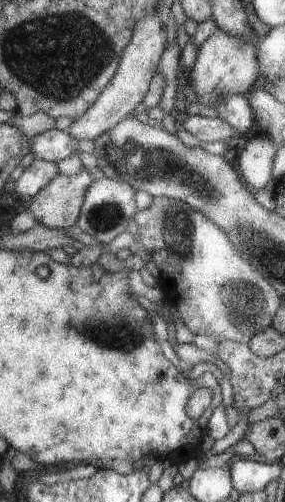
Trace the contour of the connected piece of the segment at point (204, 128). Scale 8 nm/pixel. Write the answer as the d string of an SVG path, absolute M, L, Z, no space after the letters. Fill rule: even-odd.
M190 115L187 121L183 123L183 127L203 142L229 141L237 135L235 129L219 117L210 119L199 115Z

